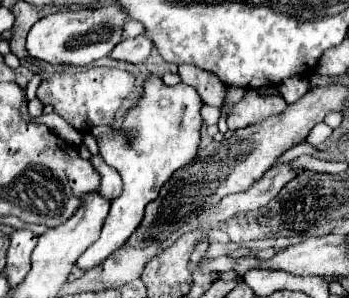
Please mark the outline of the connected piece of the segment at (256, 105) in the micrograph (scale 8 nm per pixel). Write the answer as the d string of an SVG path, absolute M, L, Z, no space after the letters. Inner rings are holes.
M247 90L243 100L239 104L235 104L231 114L227 116L227 126L229 126L229 130L247 128L247 126L259 124L271 116L283 114L285 108L287 108L287 102L283 102L281 96L265 98L265 96L259 96L255 90Z

